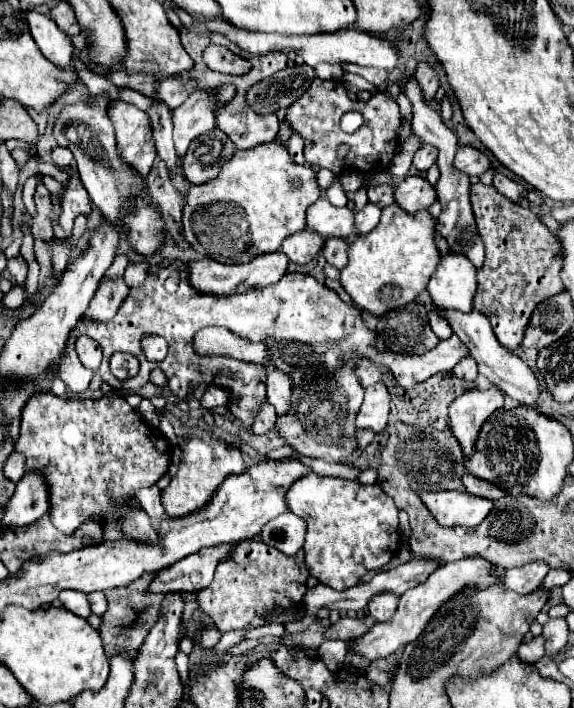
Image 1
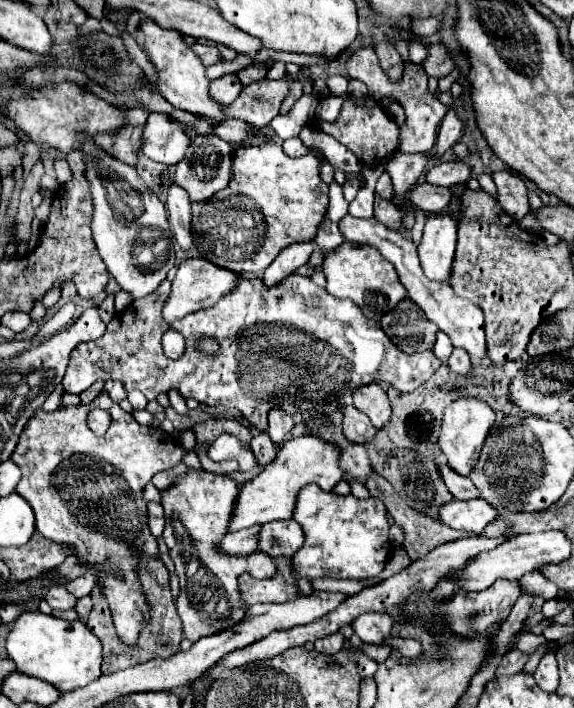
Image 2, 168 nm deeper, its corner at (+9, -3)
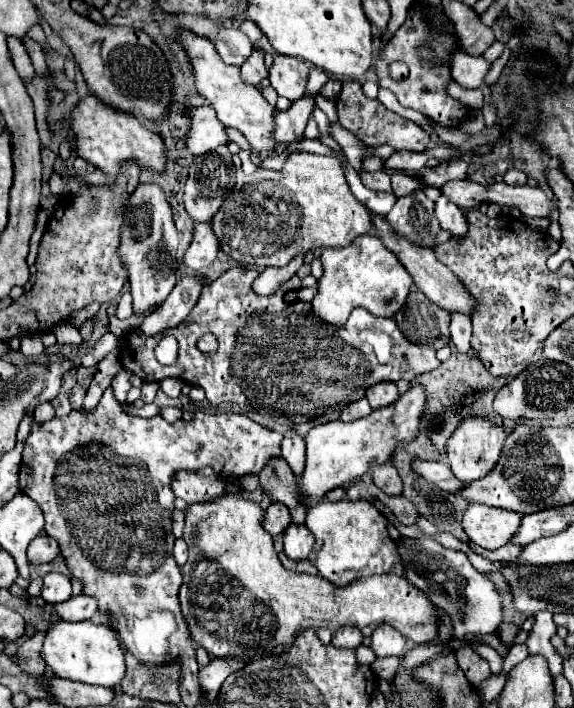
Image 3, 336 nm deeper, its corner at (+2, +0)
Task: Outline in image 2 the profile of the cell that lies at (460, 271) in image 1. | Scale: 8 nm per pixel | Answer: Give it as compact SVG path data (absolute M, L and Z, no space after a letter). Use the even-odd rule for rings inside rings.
M449 215L427 219L423 239L417 247L421 267L429 279L445 283L453 269L457 245L457 223Z

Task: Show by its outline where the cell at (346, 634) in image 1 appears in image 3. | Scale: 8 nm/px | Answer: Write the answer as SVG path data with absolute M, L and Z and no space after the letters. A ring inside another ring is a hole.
M470 646L458 648L456 658L458 658L458 664L464 670L464 674L468 676L472 686L478 686L480 682L484 682L486 678L492 676L492 672L488 668L488 662L482 656L478 656Z

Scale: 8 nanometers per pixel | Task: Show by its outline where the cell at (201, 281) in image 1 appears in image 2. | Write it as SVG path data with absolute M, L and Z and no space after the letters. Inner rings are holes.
M189 257L185 259L179 267L177 267L177 275L173 279L173 287L171 287L171 295L163 307L163 317L165 321L175 321L181 319L189 313L213 307L213 303L217 303L219 299L223 299L229 291L233 291L233 287L241 281L239 273L233 273L229 269L217 267L207 259L201 257Z

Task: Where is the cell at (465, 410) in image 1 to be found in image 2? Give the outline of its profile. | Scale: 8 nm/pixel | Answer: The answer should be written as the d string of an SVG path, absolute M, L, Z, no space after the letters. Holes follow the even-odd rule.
M461 397L445 409L443 423L441 423L441 433L439 433L439 447L441 447L443 455L447 457L447 465L453 471L457 471L459 475L469 475L471 473L471 469L477 463L483 441L487 437L487 431L493 423L495 423L493 409L485 401L479 401L479 399Z

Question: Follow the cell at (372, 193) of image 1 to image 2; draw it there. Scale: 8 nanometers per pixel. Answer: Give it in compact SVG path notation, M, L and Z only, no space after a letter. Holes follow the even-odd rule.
M383 171L383 175L377 179L375 193L377 193L379 197L383 197L385 201L389 201L389 199L393 197L393 183L391 183L391 179L389 179L389 173L387 173L387 171Z

